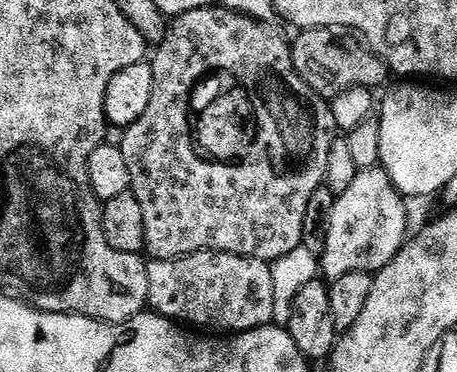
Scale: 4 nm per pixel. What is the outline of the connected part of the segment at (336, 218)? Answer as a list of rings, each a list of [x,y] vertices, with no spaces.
[[[365,166],[358,171],[355,182],[347,186],[333,201],[327,242],[319,254],[320,275],[332,282],[343,274],[368,272],[376,274],[388,266],[407,243],[405,227],[409,216],[405,213],[406,197],[397,191],[391,178],[380,166]]]

